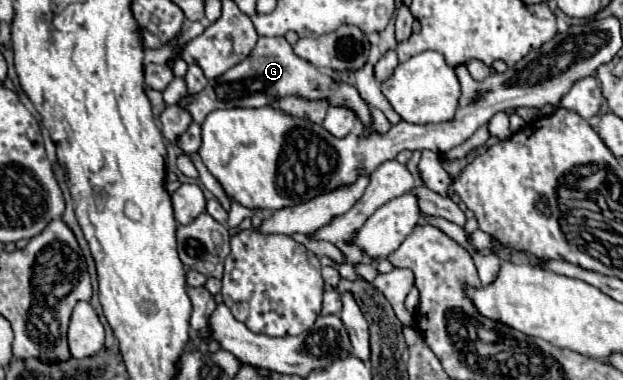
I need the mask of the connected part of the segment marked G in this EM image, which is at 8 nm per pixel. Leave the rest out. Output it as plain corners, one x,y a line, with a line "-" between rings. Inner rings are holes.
260,37
252,53
236,67
226,71
222,77
216,77
208,81
206,89
196,95
194,99
184,97
182,103
190,109
192,119
196,123
202,123
202,119
216,109
230,109
230,107
264,107
270,105
282,97
300,97
310,101
326,101
328,105
346,107
354,111
354,115
362,121
364,127
370,127
372,115
368,109
368,103
360,97
358,89
352,83
344,83
336,79
336,75
322,71
304,59
300,59
292,45
284,37

